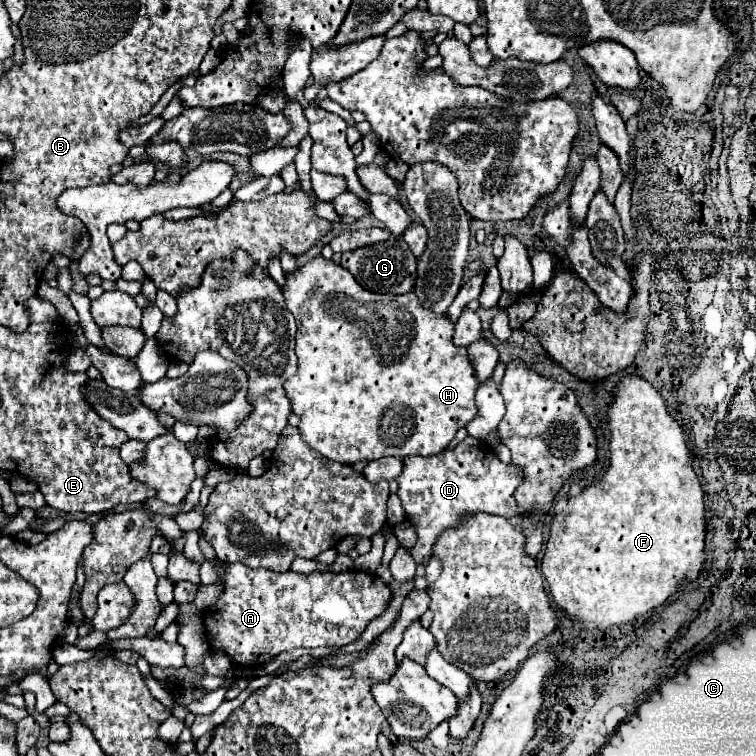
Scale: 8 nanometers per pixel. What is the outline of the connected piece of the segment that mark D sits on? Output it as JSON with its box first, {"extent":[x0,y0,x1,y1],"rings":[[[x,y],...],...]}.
{"extent":[398,436,522,564],"rings":[[[466,436],[454,450],[436,456],[408,456],[398,476],[398,496],[406,512],[406,520],[414,526],[418,542],[408,550],[416,564],[432,556],[432,544],[440,536],[442,526],[456,524],[460,512],[492,512],[498,516],[514,516],[518,512],[514,490],[522,482],[522,470],[516,464],[504,464],[496,452],[482,440]]]}

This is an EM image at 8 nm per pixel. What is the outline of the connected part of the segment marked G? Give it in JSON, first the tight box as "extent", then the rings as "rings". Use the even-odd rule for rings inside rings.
{"extent":[340,242,416,294],"rings":[[[378,242],[372,246],[362,246],[342,254],[340,264],[350,270],[360,286],[378,294],[406,294],[412,290],[416,280],[416,258],[408,246],[388,246],[388,242]]]}

